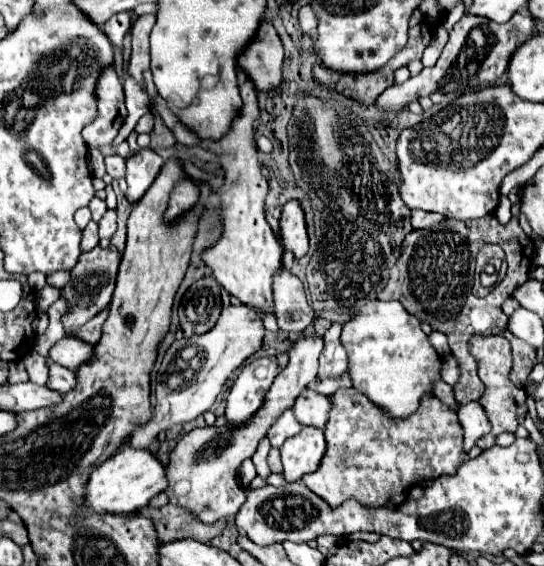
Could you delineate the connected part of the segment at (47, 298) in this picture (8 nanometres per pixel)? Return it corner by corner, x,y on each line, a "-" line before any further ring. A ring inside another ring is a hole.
45,285
45,287
39,291
39,297
37,297
37,307
39,307
39,311
45,313
45,311
59,299
59,295
61,295
61,291
59,291
57,287

